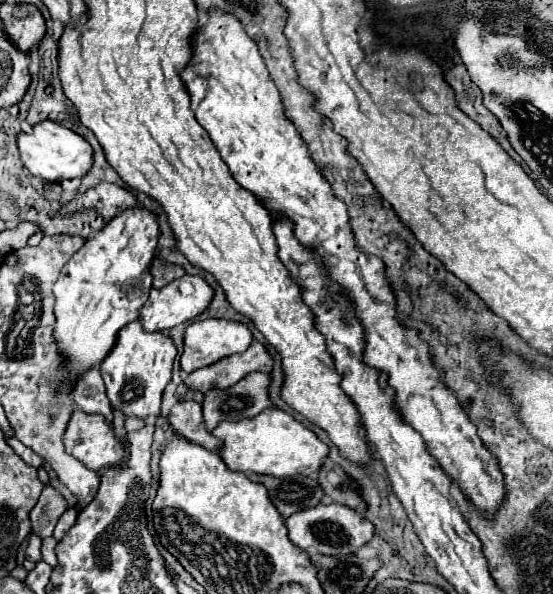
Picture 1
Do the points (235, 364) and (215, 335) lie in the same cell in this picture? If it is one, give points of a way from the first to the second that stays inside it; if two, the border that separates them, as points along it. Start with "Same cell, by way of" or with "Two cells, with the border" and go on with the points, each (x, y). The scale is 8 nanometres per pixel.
Two cells, with the border (184, 374), (192, 373), (196, 369), (202, 369), (202, 367), (209, 367), (221, 361), (224, 357), (243, 353), (250, 347), (253, 340)

